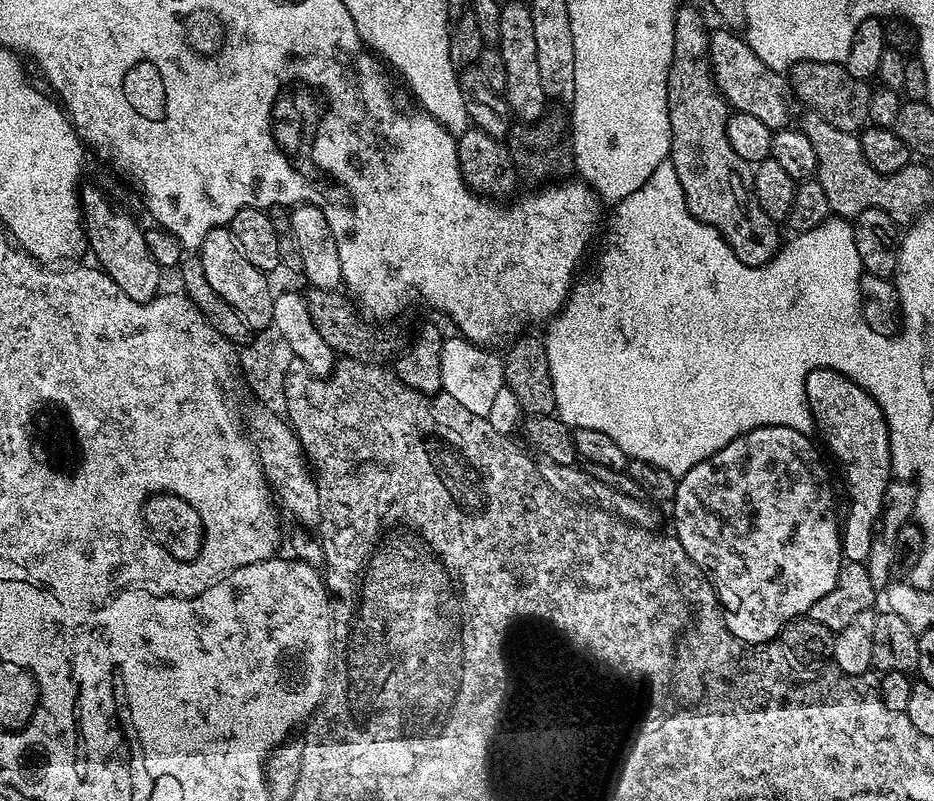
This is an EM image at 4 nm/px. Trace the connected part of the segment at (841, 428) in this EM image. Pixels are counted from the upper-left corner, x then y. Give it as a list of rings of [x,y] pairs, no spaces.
[[[832,368],[814,369],[805,378],[804,389],[815,431],[820,431],[825,446],[840,463],[840,472],[848,487],[848,514],[845,518],[843,515],[840,534],[843,559],[863,564],[870,554],[872,534],[884,505],[884,492],[893,479],[888,423],[869,392]]]

